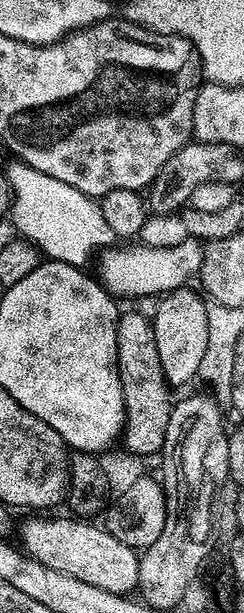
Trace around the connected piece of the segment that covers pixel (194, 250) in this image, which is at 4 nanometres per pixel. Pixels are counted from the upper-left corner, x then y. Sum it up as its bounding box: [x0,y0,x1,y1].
[100,238,203,296]

